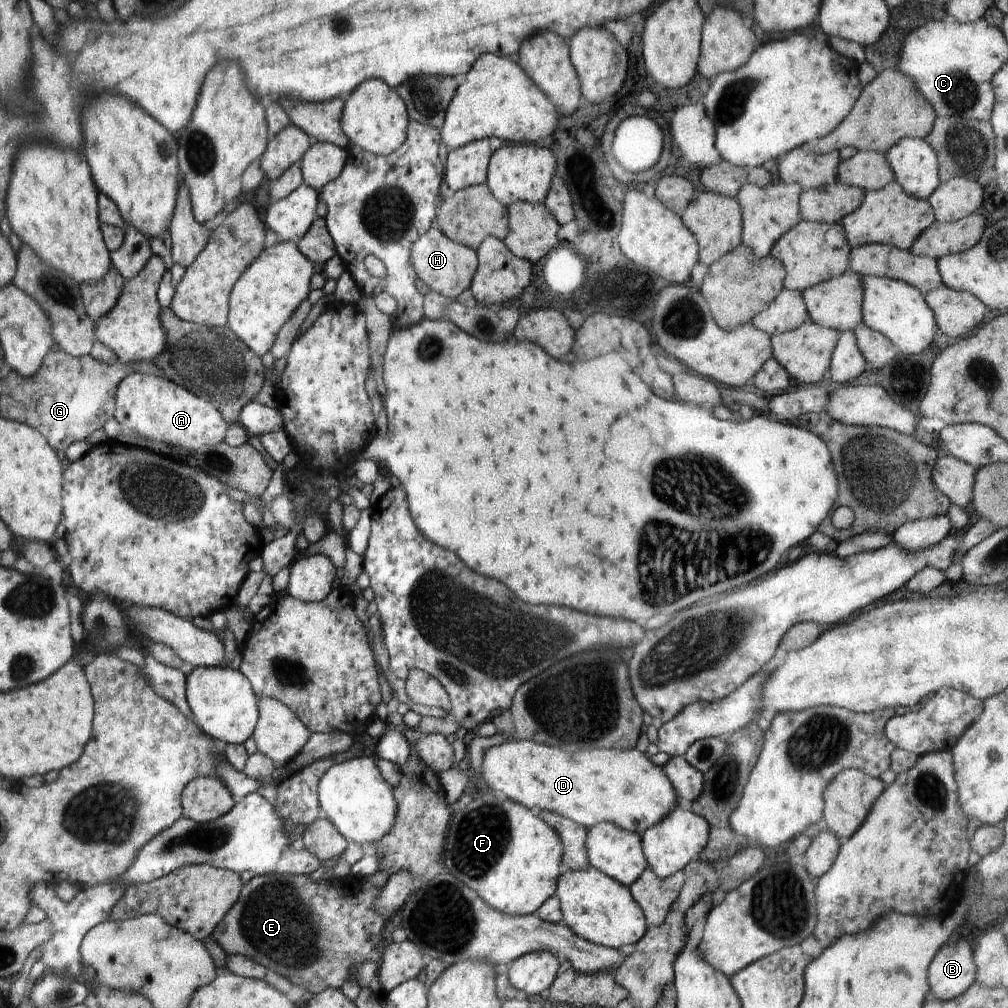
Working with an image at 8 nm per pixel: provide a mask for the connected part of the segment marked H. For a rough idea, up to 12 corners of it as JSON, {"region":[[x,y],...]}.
{"region":[[432,226],[410,247],[417,277],[457,299],[478,256]]}

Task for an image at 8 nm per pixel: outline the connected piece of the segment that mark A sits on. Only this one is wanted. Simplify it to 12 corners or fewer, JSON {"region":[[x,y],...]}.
{"region":[[141,371],[117,386],[116,421],[178,451],[229,424],[183,385]]}

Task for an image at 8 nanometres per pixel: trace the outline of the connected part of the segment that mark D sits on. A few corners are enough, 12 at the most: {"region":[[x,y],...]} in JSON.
{"region":[[635,748],[484,752],[490,790],[641,835],[676,790]]}

